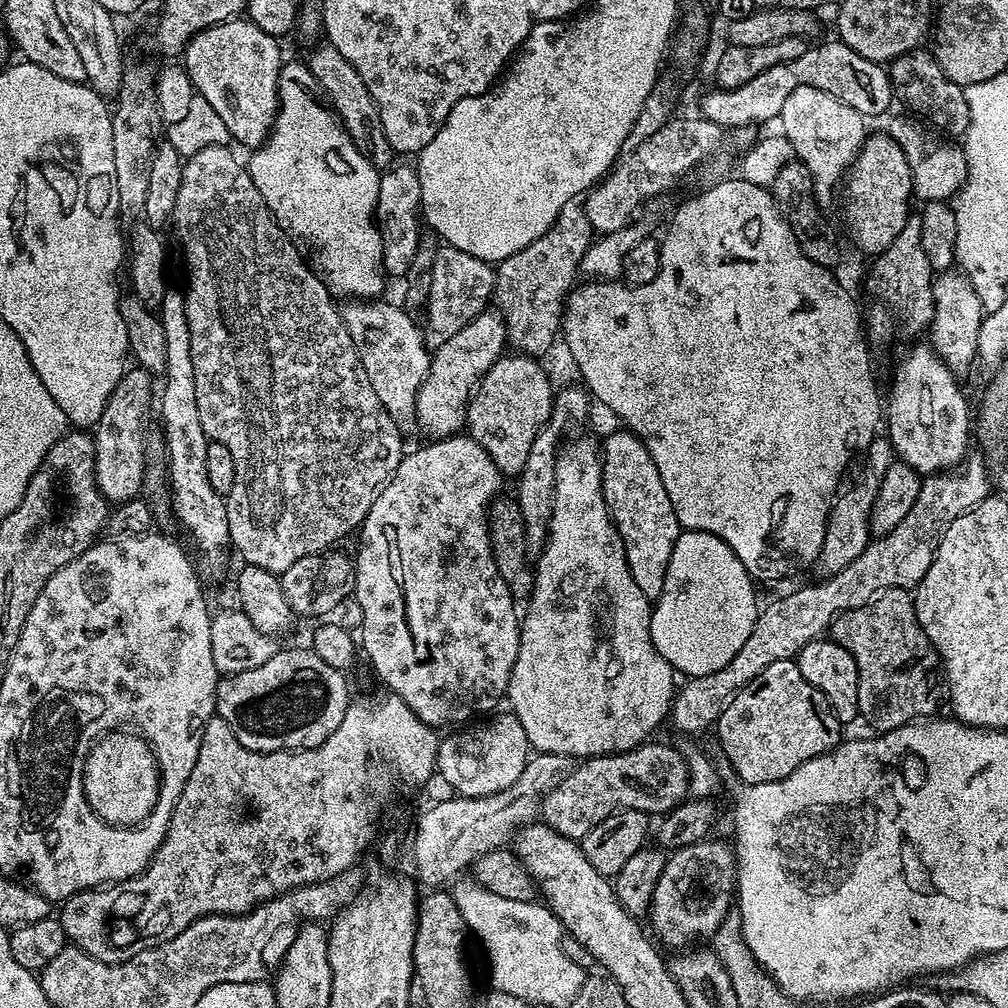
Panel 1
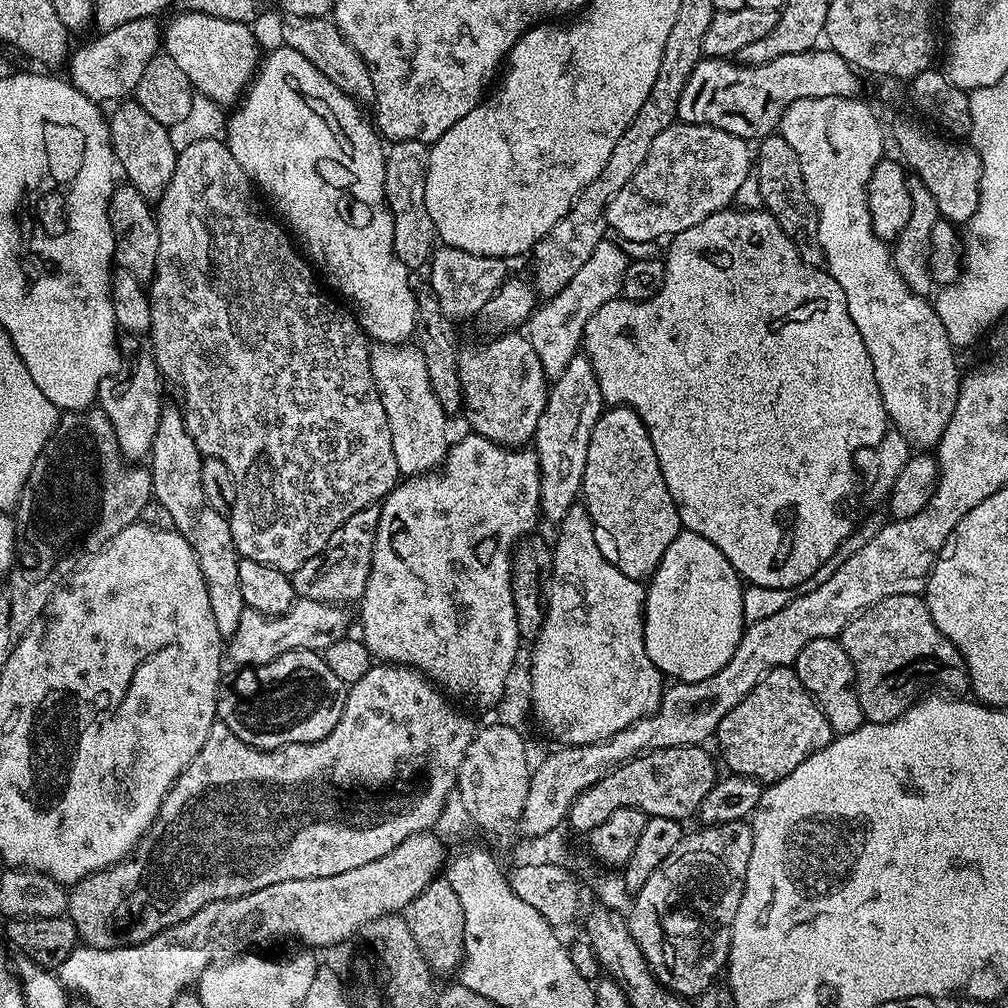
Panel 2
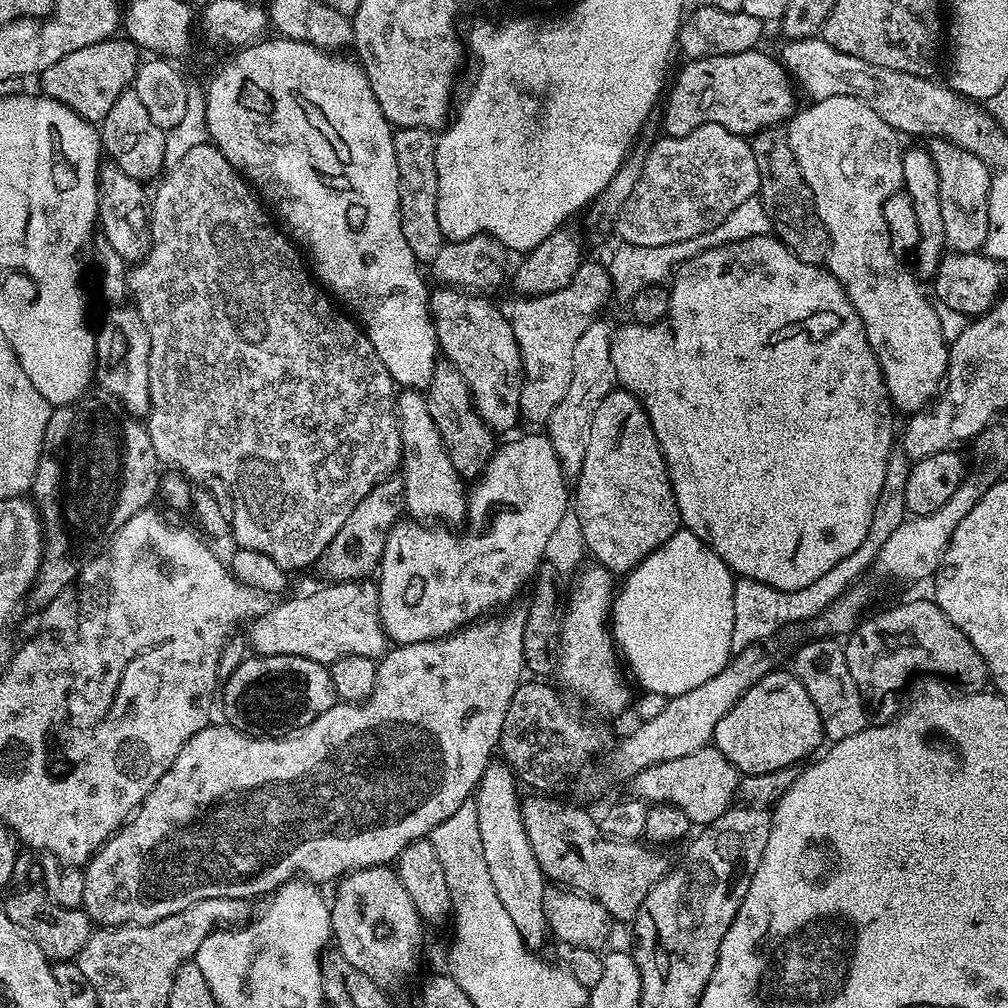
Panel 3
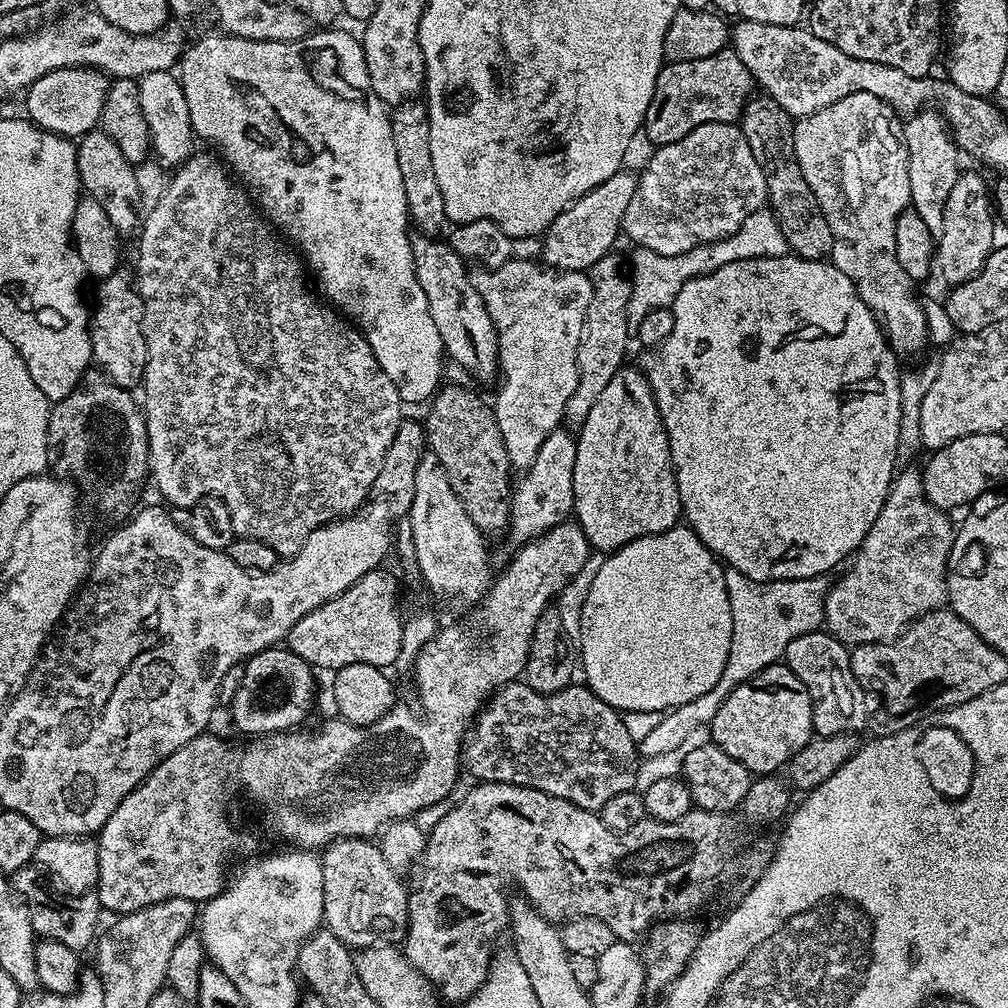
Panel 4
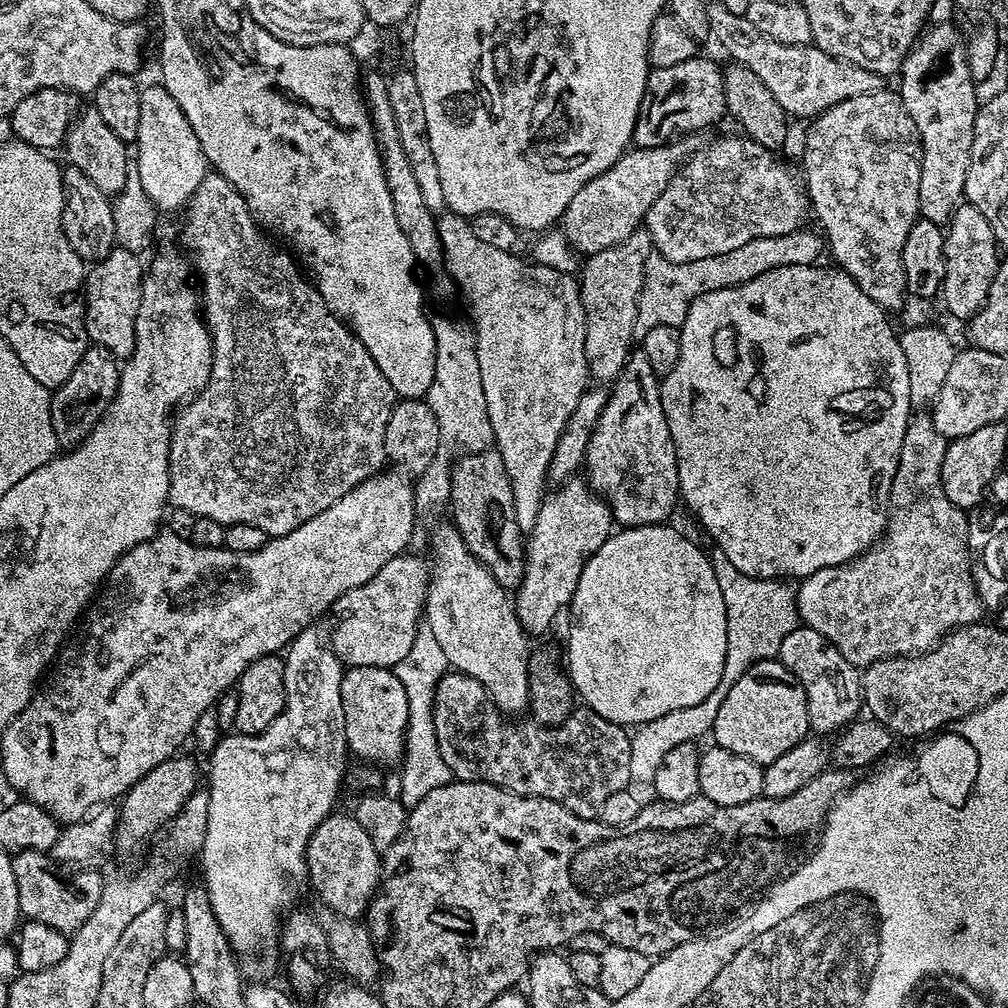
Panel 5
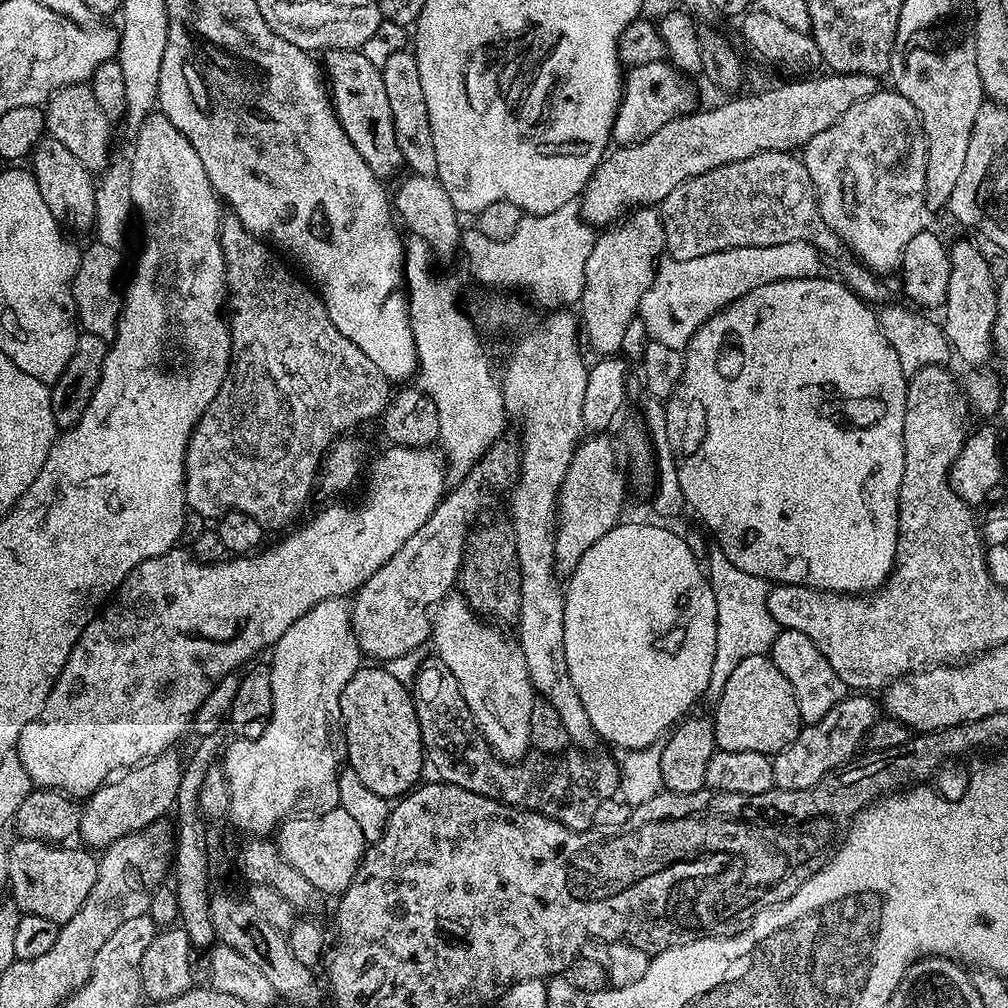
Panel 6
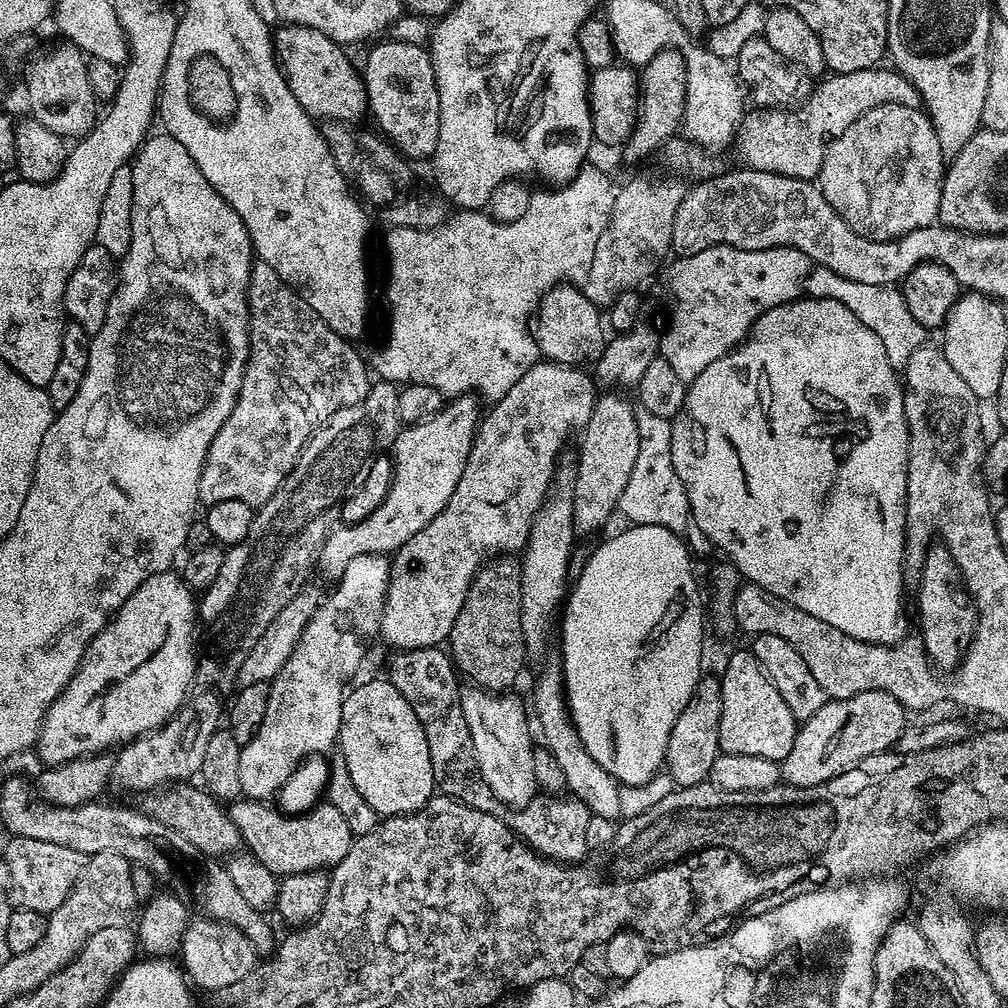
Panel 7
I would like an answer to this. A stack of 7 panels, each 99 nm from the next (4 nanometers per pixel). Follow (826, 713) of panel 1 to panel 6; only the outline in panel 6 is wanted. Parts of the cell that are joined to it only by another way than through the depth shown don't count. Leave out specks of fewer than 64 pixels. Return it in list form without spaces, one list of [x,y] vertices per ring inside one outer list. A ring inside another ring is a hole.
[[[767,655],[742,658],[734,674],[726,678],[726,686],[721,697],[714,701],[714,708],[716,746],[721,752],[754,750],[775,754],[794,742],[802,727],[794,690]]]

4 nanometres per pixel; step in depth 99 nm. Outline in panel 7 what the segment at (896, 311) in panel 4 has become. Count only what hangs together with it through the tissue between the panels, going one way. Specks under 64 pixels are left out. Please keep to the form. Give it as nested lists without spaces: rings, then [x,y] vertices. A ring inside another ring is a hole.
[[[887,104],[886,106],[878,106],[866,114],[862,114],[862,118],[854,121],[841,136],[836,137],[836,139],[829,144],[826,154],[824,155],[824,161],[822,162],[822,170],[818,177],[818,183],[822,194],[826,198],[826,202],[830,202],[830,206],[834,211],[836,211],[852,229],[856,232],[861,232],[863,236],[871,236],[877,240],[887,240],[897,236],[904,236],[907,232],[924,228],[928,224],[937,223],[940,215],[940,195],[942,194],[942,186],[944,185],[945,171],[946,158],[938,146],[938,134],[934,130],[931,120],[928,118],[927,111],[921,110],[920,108],[911,108],[905,104]]]

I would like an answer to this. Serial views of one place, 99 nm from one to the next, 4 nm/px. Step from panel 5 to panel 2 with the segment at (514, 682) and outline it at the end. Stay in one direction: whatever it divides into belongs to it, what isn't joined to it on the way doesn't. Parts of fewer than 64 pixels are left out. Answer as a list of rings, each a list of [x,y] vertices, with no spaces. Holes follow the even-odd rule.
[[[378,344],[369,347],[370,370],[376,389],[390,422],[390,442],[394,442],[394,458],[401,477],[411,478],[434,472],[448,456],[449,413],[442,410],[426,374],[426,358],[419,347],[407,344]]]

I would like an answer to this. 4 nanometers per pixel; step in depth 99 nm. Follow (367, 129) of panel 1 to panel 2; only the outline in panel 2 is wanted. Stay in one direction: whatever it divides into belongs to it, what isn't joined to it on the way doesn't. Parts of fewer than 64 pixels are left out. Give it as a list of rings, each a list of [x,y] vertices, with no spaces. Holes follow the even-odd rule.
[[[288,16],[285,21],[280,28],[280,36],[284,39],[281,41],[287,47],[298,50],[298,54],[302,54],[302,58],[306,58],[306,62],[314,62],[314,66],[318,66],[318,70],[322,70],[322,74],[326,74],[326,78],[330,78],[330,82],[334,82],[334,86],[338,86],[338,90],[351,96],[357,104],[375,105],[376,95],[374,94],[374,82],[370,78],[370,70],[366,66],[366,62],[362,62],[362,58],[356,53],[354,46],[350,46],[350,42],[346,42],[346,38],[338,30],[335,19]]]

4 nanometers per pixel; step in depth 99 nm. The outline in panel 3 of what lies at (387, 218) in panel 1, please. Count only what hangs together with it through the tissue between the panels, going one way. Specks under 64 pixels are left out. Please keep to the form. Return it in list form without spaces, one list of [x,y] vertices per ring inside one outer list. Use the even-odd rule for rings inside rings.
[[[396,128],[394,132],[394,158],[398,158],[398,198],[400,199],[400,221],[402,222],[402,234],[406,234],[406,242],[410,245],[410,250],[414,258],[424,266],[431,266],[434,258],[438,258],[438,250],[446,243],[442,234],[442,226],[438,226],[438,170],[436,169],[436,141],[431,128]]]

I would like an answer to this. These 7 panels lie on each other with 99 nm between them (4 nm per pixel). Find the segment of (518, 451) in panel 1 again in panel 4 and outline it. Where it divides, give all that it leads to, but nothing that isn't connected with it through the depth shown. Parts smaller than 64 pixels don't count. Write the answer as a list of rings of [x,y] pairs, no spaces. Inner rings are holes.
[[[412,236],[412,253],[414,254],[414,274],[418,274],[418,286],[426,294],[426,306],[434,326],[438,326],[438,338],[442,338],[447,359],[453,365],[468,372],[476,380],[488,384],[497,379],[500,371],[498,358],[498,338],[490,314],[472,285],[469,265],[457,254],[451,243],[434,236]]]

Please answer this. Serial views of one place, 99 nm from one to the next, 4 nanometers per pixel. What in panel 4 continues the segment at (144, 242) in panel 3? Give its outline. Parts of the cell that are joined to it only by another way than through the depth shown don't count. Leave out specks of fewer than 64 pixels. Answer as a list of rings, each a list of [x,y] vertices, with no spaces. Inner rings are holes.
[[[103,130],[87,132],[79,137],[76,144],[76,165],[81,189],[102,205],[102,210],[106,210],[110,222],[114,225],[114,230],[118,230],[124,238],[128,238],[132,231],[133,235],[142,220],[140,202],[142,180],[141,177],[136,177],[137,169],[122,155],[122,150],[118,150],[114,138],[110,138]]]

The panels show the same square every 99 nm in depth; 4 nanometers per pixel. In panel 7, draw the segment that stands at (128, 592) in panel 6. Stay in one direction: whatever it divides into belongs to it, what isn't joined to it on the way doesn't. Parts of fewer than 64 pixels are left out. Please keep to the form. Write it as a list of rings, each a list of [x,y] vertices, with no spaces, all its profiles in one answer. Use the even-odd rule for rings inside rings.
[[[475,395],[457,396],[449,399],[438,414],[417,424],[401,427],[392,443],[392,485],[384,501],[357,524],[337,526],[324,539],[318,553],[318,568],[321,568],[332,582],[340,576],[362,554],[394,554],[403,544],[410,542],[430,518],[434,518],[450,502],[462,470],[470,458],[472,443],[482,419],[481,401]],[[169,570],[148,576],[146,582],[142,582],[142,586],[138,586],[138,590],[134,590],[134,594],[130,594],[130,598],[126,598],[126,602],[122,602],[120,609],[109,619],[102,631],[88,643],[88,649],[84,652],[82,662],[76,667],[74,678],[64,687],[60,697],[52,703],[50,710],[44,716],[44,723],[40,725],[40,736],[34,745],[41,763],[44,766],[66,764],[79,756],[91,756],[94,752],[106,752],[115,749],[117,746],[123,746],[128,741],[135,740],[138,736],[145,736],[147,732],[153,732],[155,728],[162,727],[180,709],[180,705],[184,703],[186,693],[191,687],[192,679],[196,676],[198,651],[196,652],[196,636],[192,633],[192,623],[195,625],[197,620],[197,597],[180,574]]]

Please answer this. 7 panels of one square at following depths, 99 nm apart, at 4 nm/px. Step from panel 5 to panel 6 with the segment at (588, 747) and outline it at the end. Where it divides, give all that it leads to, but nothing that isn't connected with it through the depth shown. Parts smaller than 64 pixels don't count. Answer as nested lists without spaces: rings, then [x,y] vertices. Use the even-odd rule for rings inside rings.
[[[438,658],[427,661],[420,667],[412,683],[415,713],[418,714],[420,733],[427,761],[443,783],[456,785],[470,793],[484,797],[501,799],[505,804],[543,813],[574,832],[586,832],[592,828],[594,813],[599,803],[613,799],[619,791],[620,766],[606,756],[588,757],[584,752],[568,752],[558,757],[530,756],[521,762],[502,761],[493,754],[492,748],[482,738],[476,739],[473,715],[466,700],[462,698],[461,688],[450,668]]]

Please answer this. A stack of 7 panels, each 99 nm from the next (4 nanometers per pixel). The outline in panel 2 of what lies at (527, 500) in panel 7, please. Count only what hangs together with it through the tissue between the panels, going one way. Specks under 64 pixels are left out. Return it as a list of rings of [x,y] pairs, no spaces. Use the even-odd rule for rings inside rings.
[[[297,599],[285,616],[267,616],[253,608],[245,608],[238,621],[238,630],[226,644],[226,656],[236,666],[265,664],[287,652],[304,648],[307,652],[323,653],[334,642],[345,639],[348,632],[348,616],[339,604]]]

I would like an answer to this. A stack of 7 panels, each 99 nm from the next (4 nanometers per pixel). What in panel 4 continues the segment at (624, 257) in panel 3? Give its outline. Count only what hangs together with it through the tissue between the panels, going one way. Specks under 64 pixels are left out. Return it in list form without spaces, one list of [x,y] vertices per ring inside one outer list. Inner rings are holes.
[[[761,210],[750,214],[740,229],[721,240],[698,246],[694,250],[686,250],[686,254],[663,256],[654,254],[654,250],[633,247],[632,264],[630,260],[630,302],[628,303],[628,322],[635,326],[655,308],[671,308],[678,298],[678,290],[696,276],[705,276],[722,266],[730,266],[730,262],[749,260],[750,258],[778,258],[789,255],[790,249],[782,230],[778,230],[778,222],[771,211]]]

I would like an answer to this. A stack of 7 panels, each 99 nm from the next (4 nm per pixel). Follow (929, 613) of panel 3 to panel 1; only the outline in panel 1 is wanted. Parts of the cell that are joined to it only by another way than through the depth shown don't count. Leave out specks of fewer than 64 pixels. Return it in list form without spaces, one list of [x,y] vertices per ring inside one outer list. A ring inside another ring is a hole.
[[[887,588],[876,599],[849,612],[841,612],[832,621],[830,636],[850,650],[858,666],[860,716],[868,719],[877,733],[931,717],[940,699],[945,699],[940,655],[918,622],[916,601],[909,589]]]

